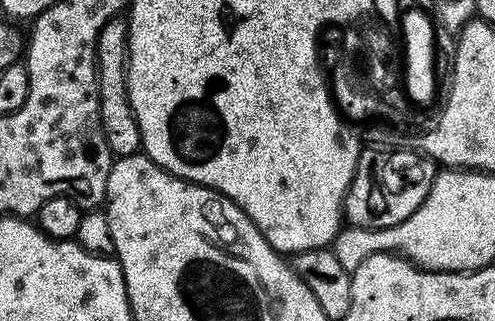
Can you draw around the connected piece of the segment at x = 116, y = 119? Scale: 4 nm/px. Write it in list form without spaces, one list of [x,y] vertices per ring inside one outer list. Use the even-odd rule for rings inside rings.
[[[117,16],[98,32],[96,45],[96,75],[100,93],[100,119],[106,144],[113,159],[141,153],[142,132],[128,99],[128,19]]]

